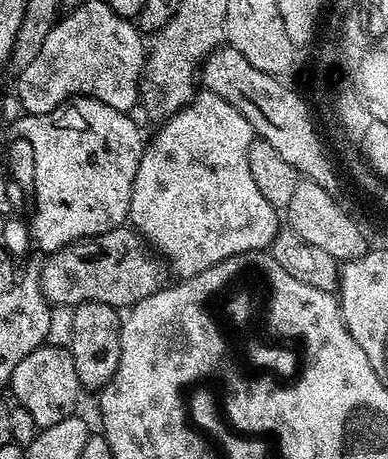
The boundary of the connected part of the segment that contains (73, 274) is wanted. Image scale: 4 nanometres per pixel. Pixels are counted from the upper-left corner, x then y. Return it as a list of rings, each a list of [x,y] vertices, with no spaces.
[[[126,224],[95,238],[82,238],[68,244],[45,261],[36,285],[51,306],[73,308],[82,302],[99,302],[115,308],[129,308],[164,286],[163,263],[155,257],[142,235]]]

